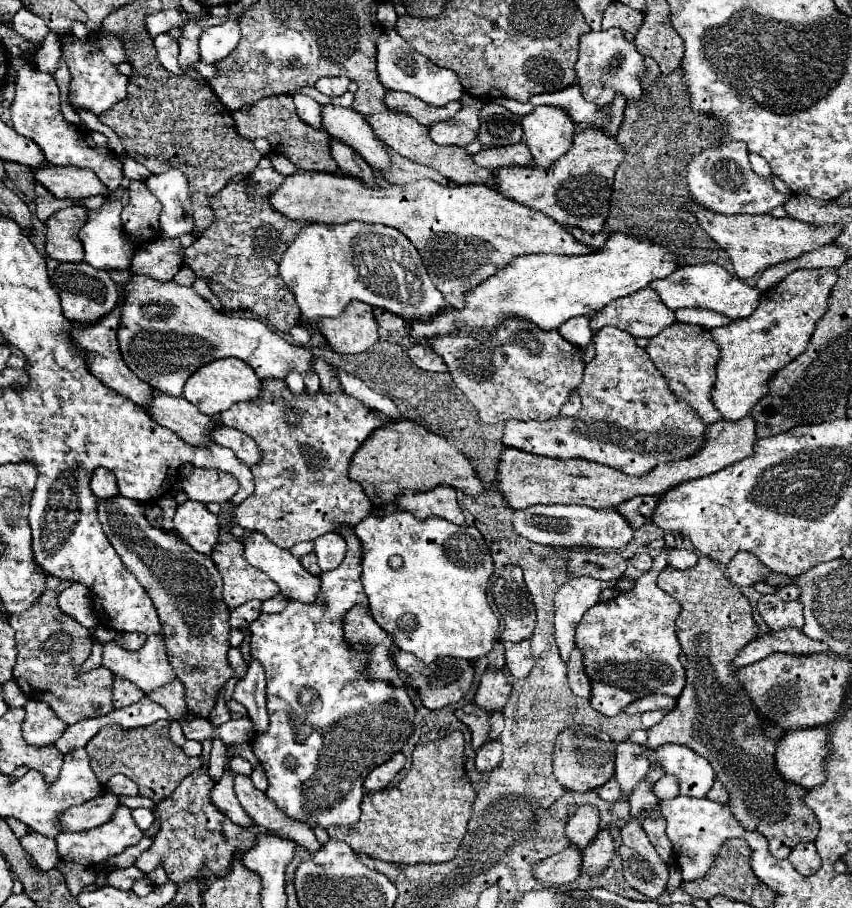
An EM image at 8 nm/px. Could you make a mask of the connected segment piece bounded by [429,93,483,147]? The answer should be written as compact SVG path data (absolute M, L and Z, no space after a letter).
M465 93L461 111L453 119L429 127L429 137L437 145L457 145L457 147L469 145L479 133L481 107L483 107L481 99L473 99L473 95Z

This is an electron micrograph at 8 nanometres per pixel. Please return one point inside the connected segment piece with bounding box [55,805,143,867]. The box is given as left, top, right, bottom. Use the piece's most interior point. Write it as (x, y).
(90, 847)

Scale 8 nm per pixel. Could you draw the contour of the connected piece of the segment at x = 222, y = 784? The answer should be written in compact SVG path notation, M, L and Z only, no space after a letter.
M227 746L228 759L225 762L225 775L221 777L221 781L217 781L217 785L211 789L211 803L223 813L227 815L235 825L253 825L253 819L243 811L243 807L239 805L235 791L233 791L233 777L230 774L229 761L233 757L233 746Z

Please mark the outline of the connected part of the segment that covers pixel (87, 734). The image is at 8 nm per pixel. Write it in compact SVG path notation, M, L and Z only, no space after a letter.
M109 715L105 717L93 717L93 719L85 719L85 721L79 721L75 725L69 725L65 729L65 733L59 737L59 741L55 743L55 747L65 755L69 751L75 751L75 749L81 749L85 747L93 735L103 727L103 725L109 725L111 719Z

